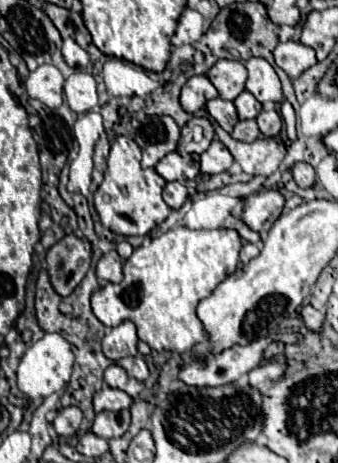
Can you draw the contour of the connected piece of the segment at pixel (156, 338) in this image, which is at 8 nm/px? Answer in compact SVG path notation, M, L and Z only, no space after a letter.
M179 226L167 230L147 246L133 250L131 258L123 264L123 280L97 290L91 296L91 308L105 326L119 326L131 320L137 326L139 340L147 342L151 350L187 352L207 338L195 314L197 304L235 272L241 246L243 238L229 228L191 230Z

